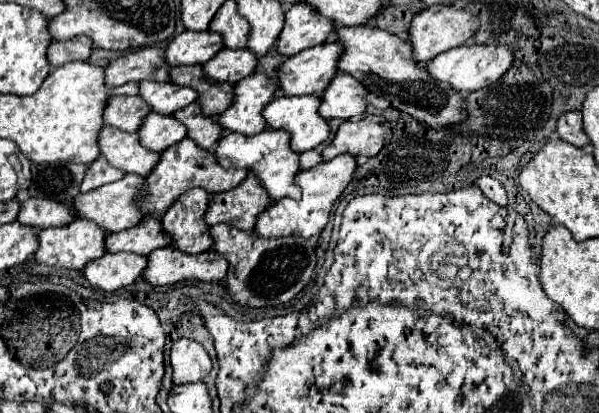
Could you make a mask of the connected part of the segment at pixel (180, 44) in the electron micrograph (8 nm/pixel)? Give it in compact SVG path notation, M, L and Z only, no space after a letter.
M184 31L174 37L164 49L164 61L170 67L176 65L202 65L212 59L222 49L222 39L218 33Z

